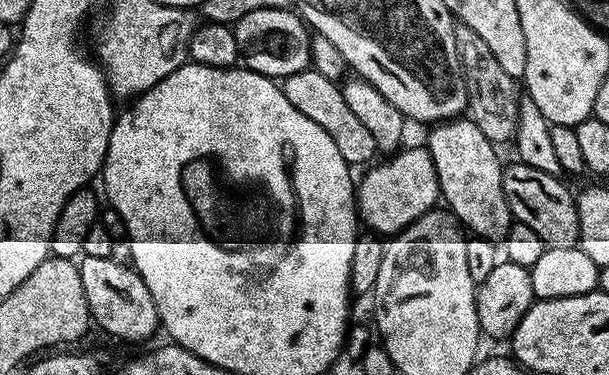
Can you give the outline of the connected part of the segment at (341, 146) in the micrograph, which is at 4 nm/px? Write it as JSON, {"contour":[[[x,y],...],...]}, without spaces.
{"contour":[[[305,70],[283,77],[282,87],[286,98],[290,98],[290,106],[294,106],[294,110],[302,110],[302,114],[306,114],[310,122],[322,126],[322,130],[326,130],[326,134],[334,138],[334,146],[338,146],[338,154],[342,154],[342,158],[348,165],[368,166],[377,159],[378,149],[374,142],[374,134],[370,134],[365,124],[352,113],[350,106],[346,106],[344,89],[337,81],[322,78],[322,74]]]}

